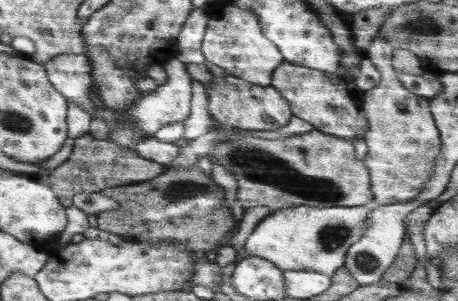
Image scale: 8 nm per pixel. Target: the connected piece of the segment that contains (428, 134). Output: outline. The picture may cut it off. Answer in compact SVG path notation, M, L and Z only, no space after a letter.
M376 33L366 51L366 57L381 73L378 86L364 92L362 114L369 122L364 165L370 176L373 203L377 206L400 204L414 199L432 176L434 160L442 150L442 137L429 109L429 100L406 89L393 66L394 48Z

